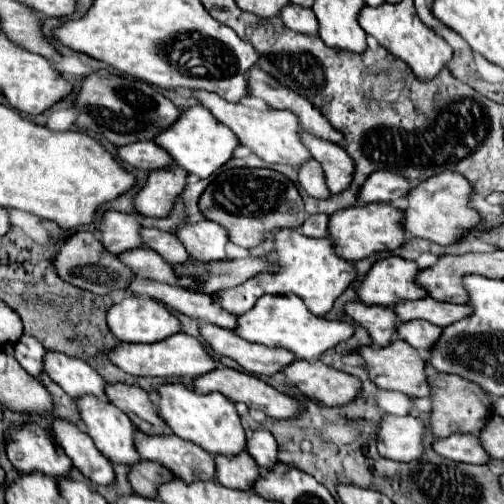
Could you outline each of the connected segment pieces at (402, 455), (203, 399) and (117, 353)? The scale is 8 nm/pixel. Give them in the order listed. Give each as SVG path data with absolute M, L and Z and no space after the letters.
M383 415L377 433L379 455L393 461L413 461L421 457L423 423L411 415Z
M163 385L163 387L159 387L157 409L159 409L159 415L163 415L165 423L171 427L171 431L177 437L197 443L211 455L237 457L247 447L245 429L235 411L235 405L221 393L199 395L197 391L193 391L185 385Z
M175 333L163 341L157 343L117 343L109 351L109 361L115 363L119 369L123 369L129 375L135 377L197 377L207 371L211 371L215 365L209 361L207 349L195 339L185 333Z

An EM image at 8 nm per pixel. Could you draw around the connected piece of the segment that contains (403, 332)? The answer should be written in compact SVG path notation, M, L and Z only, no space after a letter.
M415 319L397 325L397 337L419 351L429 351L429 347L437 341L437 335L441 335L441 327L431 325L429 321Z

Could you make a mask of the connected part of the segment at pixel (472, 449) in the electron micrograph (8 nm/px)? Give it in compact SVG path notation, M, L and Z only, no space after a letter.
M453 433L445 439L435 439L433 451L459 463L485 463L485 459L489 459L489 455L479 447L477 435L473 433Z

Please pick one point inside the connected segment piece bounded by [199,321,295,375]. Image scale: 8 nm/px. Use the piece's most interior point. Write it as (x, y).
(255, 358)

